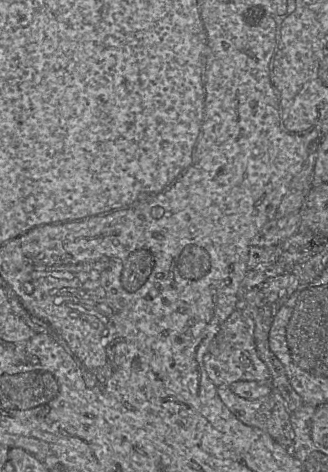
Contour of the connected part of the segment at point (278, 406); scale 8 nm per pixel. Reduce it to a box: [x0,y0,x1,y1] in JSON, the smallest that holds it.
[217,387,294,451]

